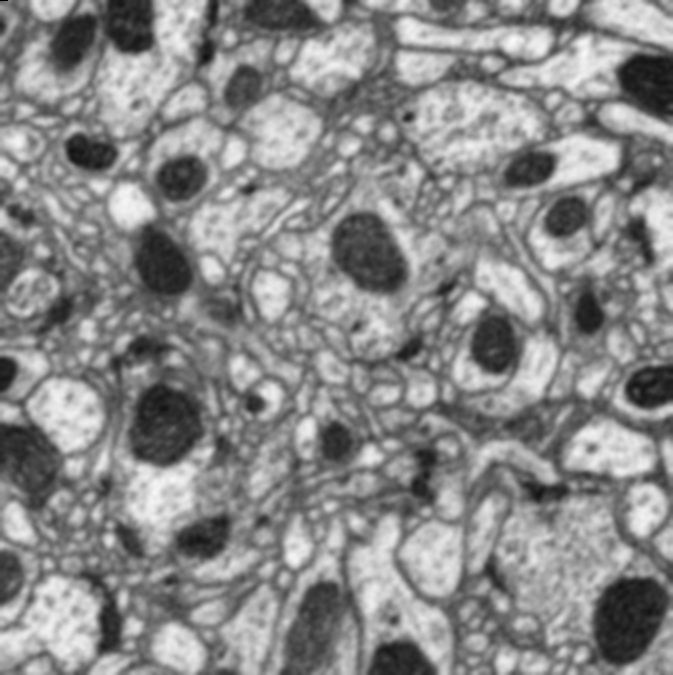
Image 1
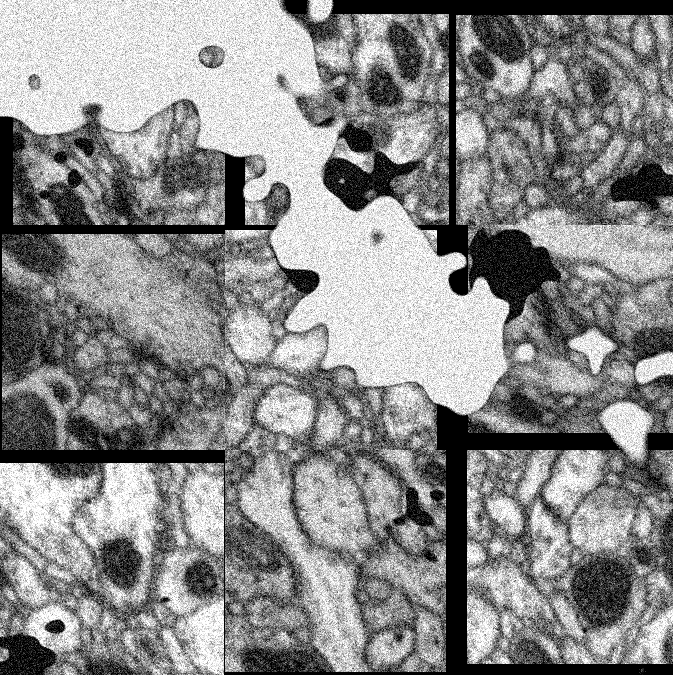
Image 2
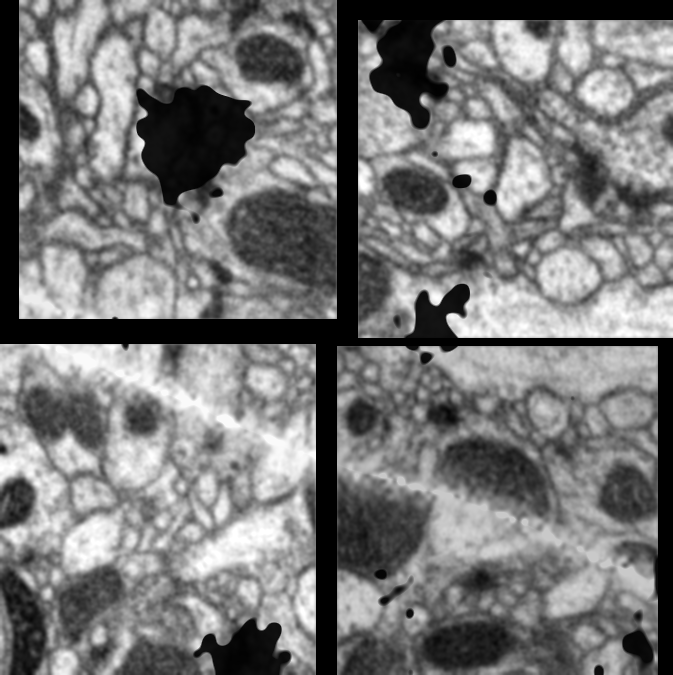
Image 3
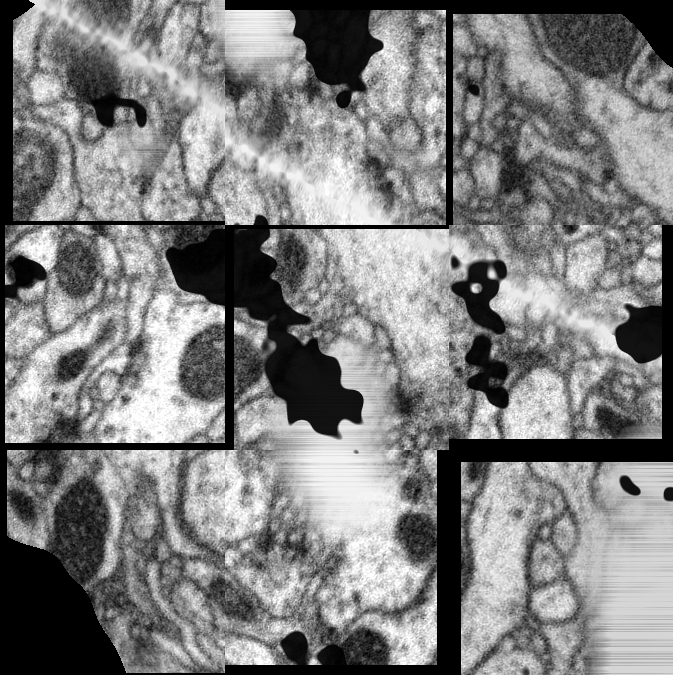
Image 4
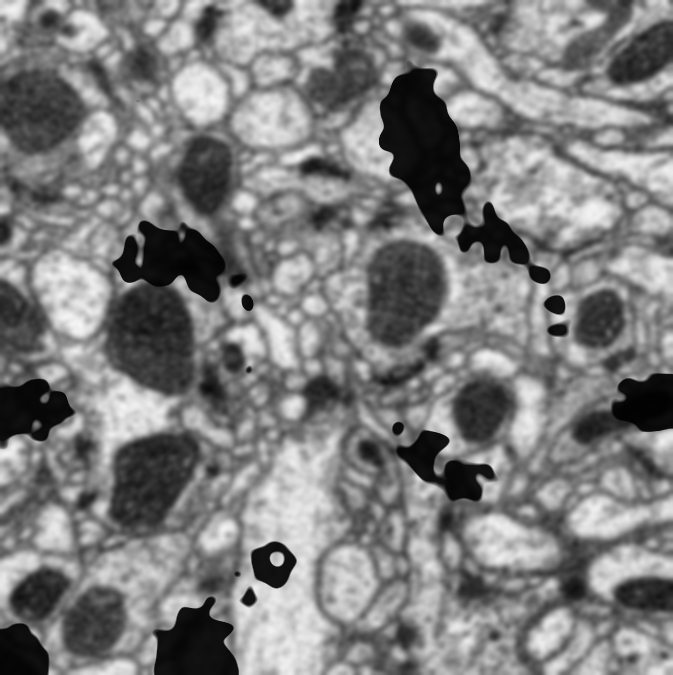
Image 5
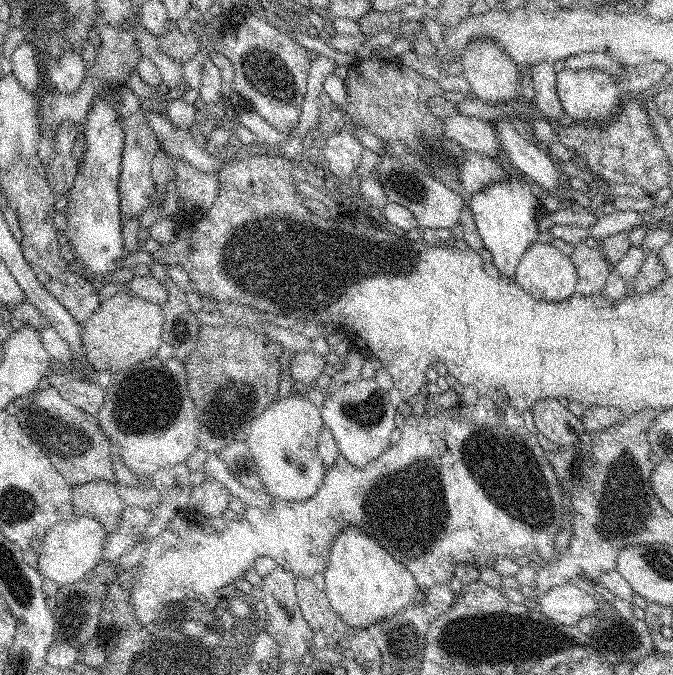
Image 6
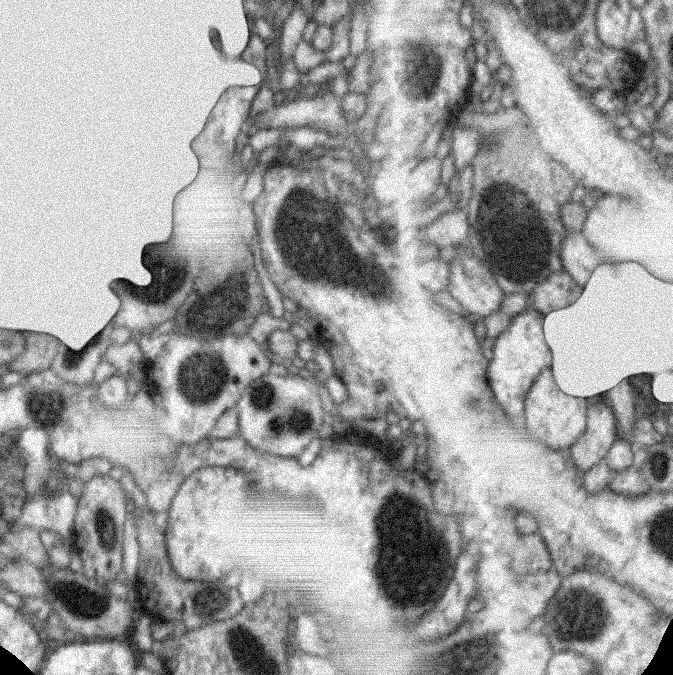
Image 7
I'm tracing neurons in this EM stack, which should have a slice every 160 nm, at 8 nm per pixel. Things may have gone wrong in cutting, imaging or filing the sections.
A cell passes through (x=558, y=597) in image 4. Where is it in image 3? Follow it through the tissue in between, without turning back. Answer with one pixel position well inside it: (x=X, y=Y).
(x=547, y=416)

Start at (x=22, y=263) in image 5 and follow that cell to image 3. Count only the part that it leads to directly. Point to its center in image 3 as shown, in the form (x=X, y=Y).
(x=364, y=667)

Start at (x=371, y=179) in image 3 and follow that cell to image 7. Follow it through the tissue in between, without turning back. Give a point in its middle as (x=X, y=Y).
(x=422, y=181)

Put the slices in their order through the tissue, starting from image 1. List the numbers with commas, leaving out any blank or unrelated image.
1, 5, 3, 6, 7, 2, 4

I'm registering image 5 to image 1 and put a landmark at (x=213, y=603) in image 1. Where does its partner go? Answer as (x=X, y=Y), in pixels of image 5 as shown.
(x=123, y=530)

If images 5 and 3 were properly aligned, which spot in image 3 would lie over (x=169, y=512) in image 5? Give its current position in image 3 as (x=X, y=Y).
(x=523, y=468)

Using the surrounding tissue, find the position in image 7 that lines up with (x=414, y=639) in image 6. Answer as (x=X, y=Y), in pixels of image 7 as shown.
(x=208, y=619)

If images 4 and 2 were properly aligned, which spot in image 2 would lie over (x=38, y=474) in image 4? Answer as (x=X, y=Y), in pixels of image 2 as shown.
(x=443, y=209)

